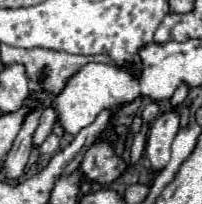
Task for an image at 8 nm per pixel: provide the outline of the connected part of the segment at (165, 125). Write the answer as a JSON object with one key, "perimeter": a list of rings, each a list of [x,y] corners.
{"perimeter":[[[178,110],[164,112],[156,118],[148,142],[146,142],[146,156],[150,160],[150,168],[154,172],[162,170],[170,160],[170,144],[180,128],[180,114]]]}

